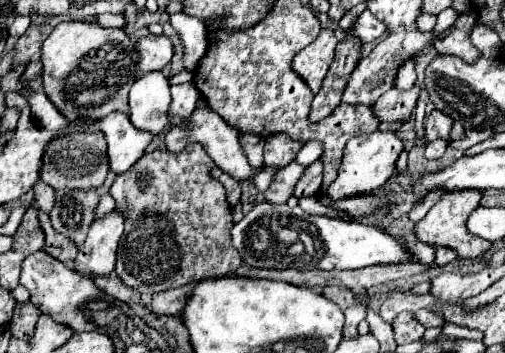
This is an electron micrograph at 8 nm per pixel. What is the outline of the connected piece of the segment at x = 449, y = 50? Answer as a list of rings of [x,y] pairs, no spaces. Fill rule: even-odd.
[[[452,31],[446,39],[438,41],[434,45],[434,49],[438,53],[444,53],[444,55],[454,55],[454,57],[460,57],[464,63],[476,63],[478,57],[482,57],[482,53],[472,45],[470,41],[470,31]]]

